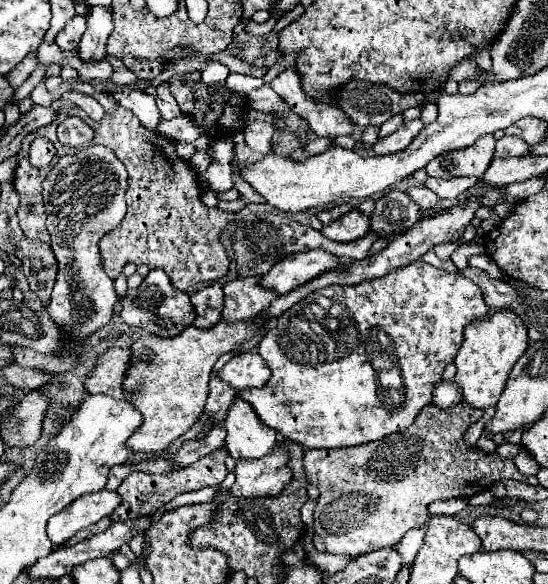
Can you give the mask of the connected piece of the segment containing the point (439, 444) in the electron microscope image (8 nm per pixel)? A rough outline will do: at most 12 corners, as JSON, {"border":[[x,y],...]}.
{"border":[[427,405],[385,439],[305,451],[317,551],[393,547],[437,499],[525,481]]}

